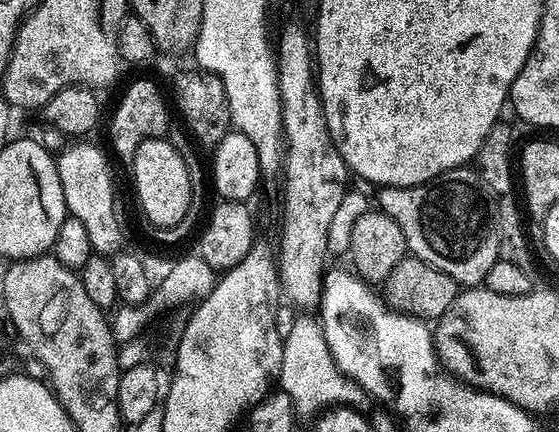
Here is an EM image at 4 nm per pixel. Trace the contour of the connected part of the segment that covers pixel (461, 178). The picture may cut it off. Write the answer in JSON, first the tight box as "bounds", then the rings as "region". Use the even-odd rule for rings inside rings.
{"bounds":[375,166,500,286],"region":[[[462,166],[452,168],[450,172],[441,172],[434,180],[428,180],[422,184],[415,186],[391,186],[390,188],[381,188],[376,193],[375,204],[380,211],[385,212],[391,218],[395,218],[395,222],[399,222],[399,230],[403,230],[403,238],[405,239],[406,249],[412,255],[418,256],[423,262],[427,262],[431,266],[435,266],[443,274],[447,274],[458,286],[477,286],[484,281],[487,270],[491,270],[491,266],[495,266],[495,262],[499,258],[499,242],[500,242],[500,222],[497,218],[497,207],[494,197],[491,195],[488,188],[485,187],[485,181],[472,167]]]}

